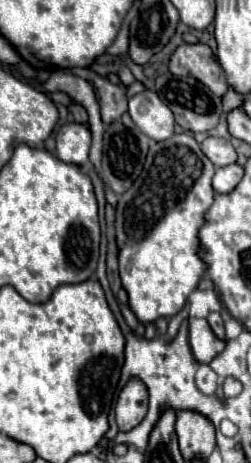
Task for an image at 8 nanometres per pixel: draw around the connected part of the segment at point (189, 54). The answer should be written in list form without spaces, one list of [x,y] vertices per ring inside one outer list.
[[[183,43],[179,45],[171,59],[169,59],[169,71],[173,75],[191,75],[203,85],[207,85],[215,95],[223,97],[229,89],[227,79],[211,51],[209,45],[205,43]]]

